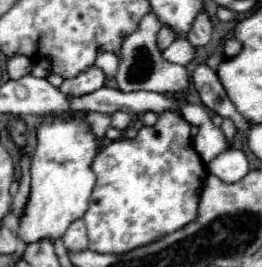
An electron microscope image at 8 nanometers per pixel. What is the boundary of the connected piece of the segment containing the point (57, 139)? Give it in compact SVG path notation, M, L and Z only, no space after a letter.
M47 115L37 131L37 139L37 149L31 155L31 193L17 227L17 237L23 243L61 239L67 227L85 215L95 187L91 161L97 155L99 145L95 143L95 137L85 121L61 121L59 117Z

